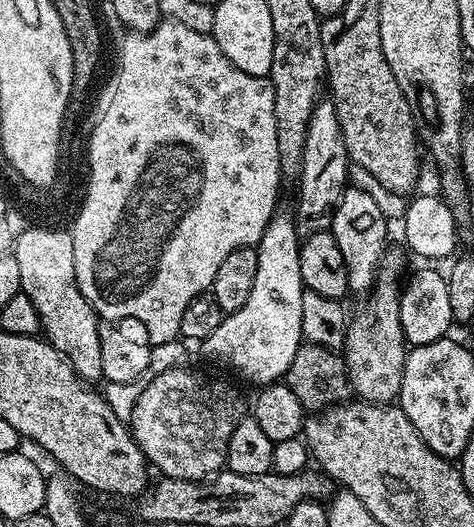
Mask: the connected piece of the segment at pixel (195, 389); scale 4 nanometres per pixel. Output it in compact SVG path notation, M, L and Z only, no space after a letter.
M176 367L150 378L144 384L131 412L129 428L139 450L154 468L156 465L160 469L163 477L206 481L226 466L229 435L233 435L233 427L243 420L248 409L248 402L247 405L243 402L242 395L229 382L206 377L203 373L194 373L191 367Z

